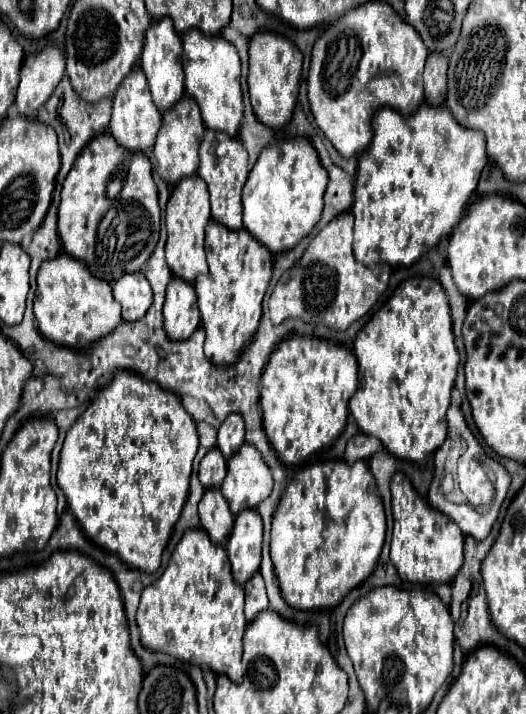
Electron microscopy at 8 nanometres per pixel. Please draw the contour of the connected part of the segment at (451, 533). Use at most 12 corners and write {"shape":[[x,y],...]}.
{"shape":[[403,474],[391,482],[391,562],[415,584],[449,584],[465,534]]}

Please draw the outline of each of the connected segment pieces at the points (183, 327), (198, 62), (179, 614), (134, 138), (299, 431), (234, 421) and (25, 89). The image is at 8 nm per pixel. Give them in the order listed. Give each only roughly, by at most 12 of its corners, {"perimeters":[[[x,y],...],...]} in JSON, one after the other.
{"perimeters":[[[169,282],[163,328],[185,340],[201,316],[191,284]],[[183,34],[185,92],[205,126],[237,136],[243,126],[235,46]],[[187,530],[137,610],[141,644],[241,684],[243,588]],[[139,66],[113,98],[111,136],[147,154],[163,114]],[[291,336],[261,378],[283,464],[339,438],[359,384],[341,344]],[[229,414],[219,428],[217,448],[229,460],[245,442],[245,424]],[[47,46],[27,56],[15,106],[33,118],[65,72],[65,54]]]}

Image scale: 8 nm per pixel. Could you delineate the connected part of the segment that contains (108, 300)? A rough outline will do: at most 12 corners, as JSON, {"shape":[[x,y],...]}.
{"shape":[[67,254],[41,264],[39,332],[85,350],[121,324],[109,282]]}

